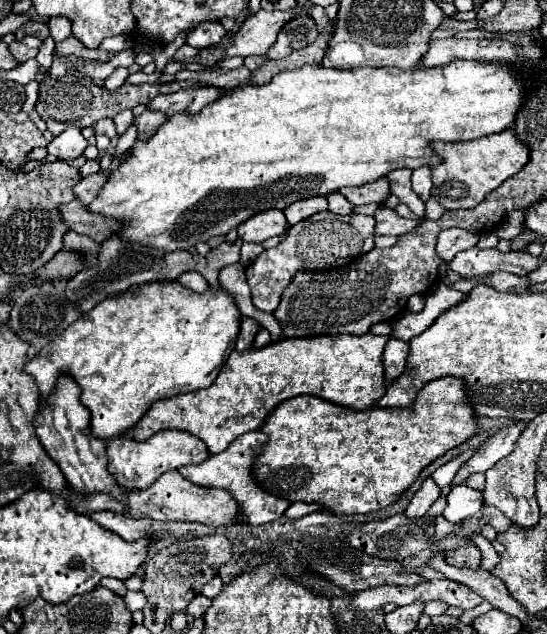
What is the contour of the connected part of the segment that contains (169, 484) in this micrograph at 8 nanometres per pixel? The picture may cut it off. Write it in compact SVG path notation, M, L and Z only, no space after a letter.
M178 471L174 473L164 473L154 485L150 485L150 489L142 489L142 491L126 491L126 505L106 497L104 493L94 493L94 497L78 497L74 495L72 501L74 511L90 515L94 511L102 511L102 509L110 509L116 513L128 513L134 519L156 519L156 521L192 521L192 523L202 523L202 525L212 525L212 527L226 527L226 525L234 525L238 523L238 503L236 499L230 495L230 491L226 489L216 489L216 487L198 487L194 483L190 483L188 479L184 479Z

